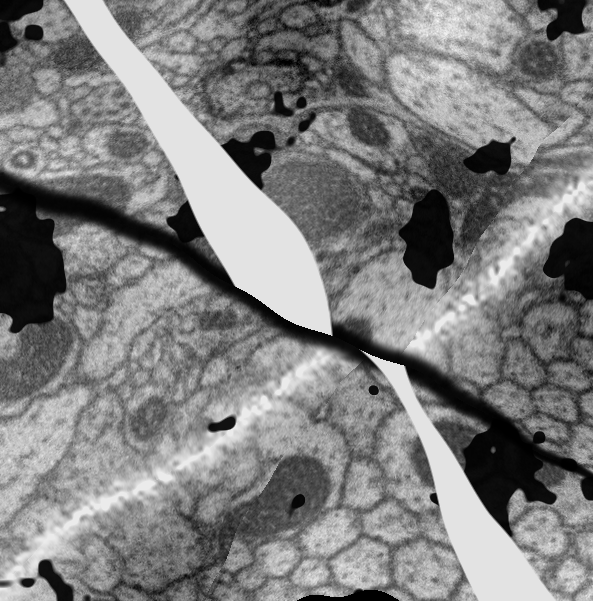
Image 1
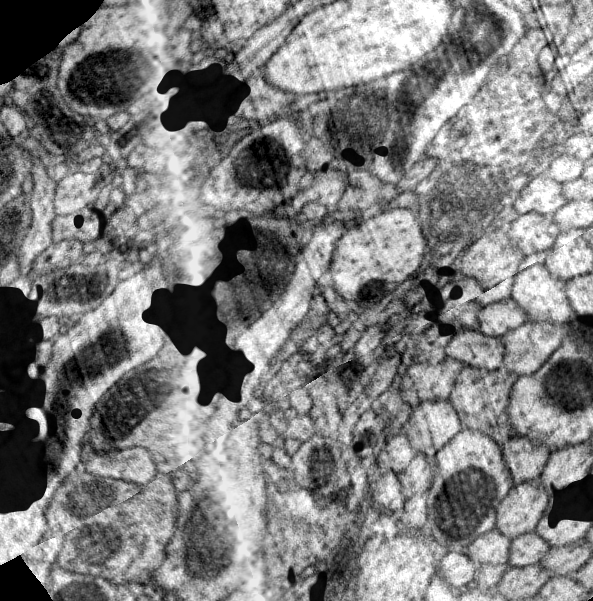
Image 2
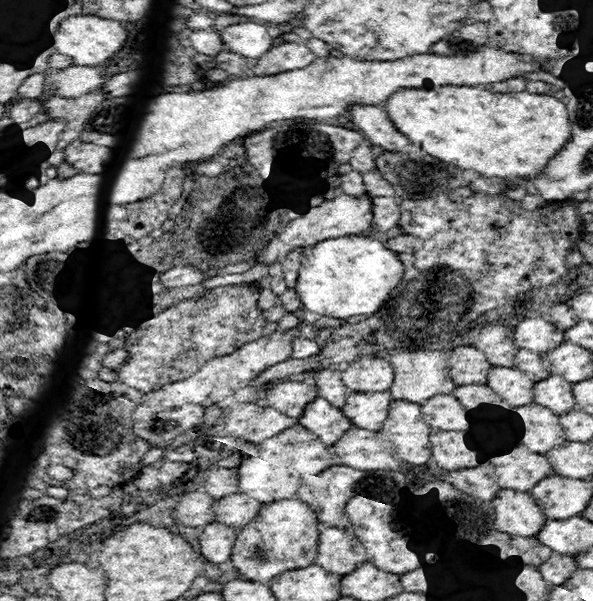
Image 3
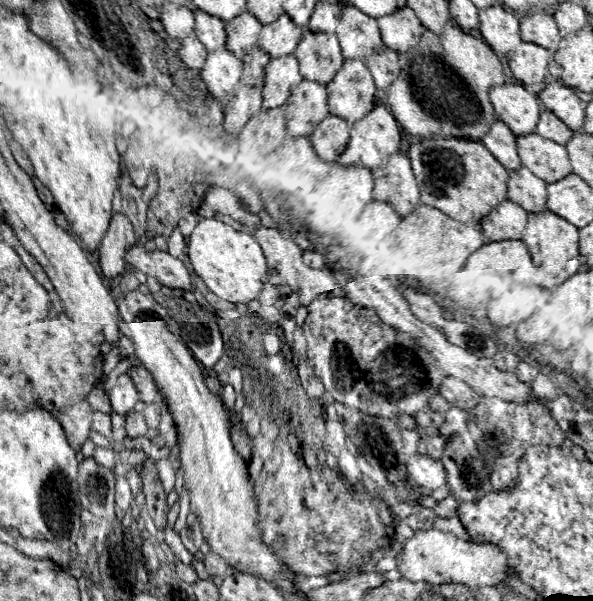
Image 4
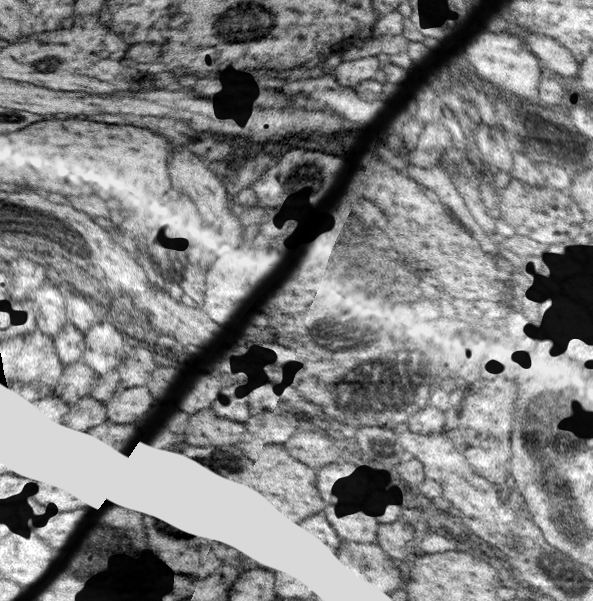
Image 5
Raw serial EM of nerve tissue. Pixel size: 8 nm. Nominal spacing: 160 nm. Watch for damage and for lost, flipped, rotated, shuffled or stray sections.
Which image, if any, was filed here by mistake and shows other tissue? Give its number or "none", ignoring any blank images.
none

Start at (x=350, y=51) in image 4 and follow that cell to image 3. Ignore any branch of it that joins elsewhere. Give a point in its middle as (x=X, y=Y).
(x=519, y=469)

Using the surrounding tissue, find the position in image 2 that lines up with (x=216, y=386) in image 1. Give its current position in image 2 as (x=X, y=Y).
(x=356, y=410)

